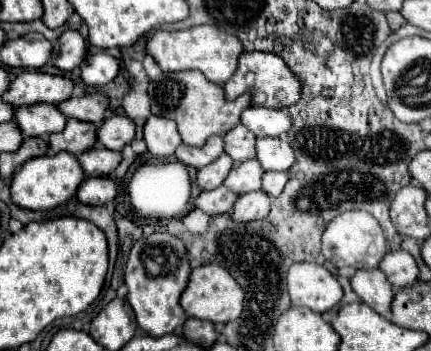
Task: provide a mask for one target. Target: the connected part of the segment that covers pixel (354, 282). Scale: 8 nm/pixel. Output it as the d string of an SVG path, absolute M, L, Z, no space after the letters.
M379 268L375 270L357 270L351 278L351 286L357 292L357 296L371 306L377 314L389 318L391 316L391 302L393 302L393 288L389 286L389 280L385 274L381 274Z

